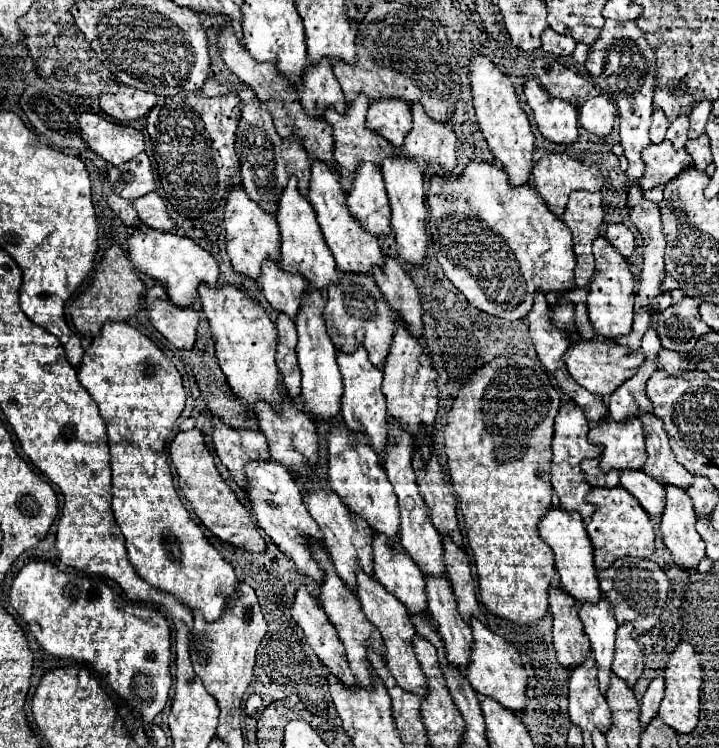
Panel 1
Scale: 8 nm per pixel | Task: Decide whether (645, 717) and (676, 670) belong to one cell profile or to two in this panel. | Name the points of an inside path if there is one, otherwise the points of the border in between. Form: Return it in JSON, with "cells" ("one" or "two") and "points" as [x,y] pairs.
{"cells":"two","points":[[658,715],[658,710],[660,704],[662,703],[662,700],[664,699],[665,692],[665,676],[662,672]]}

